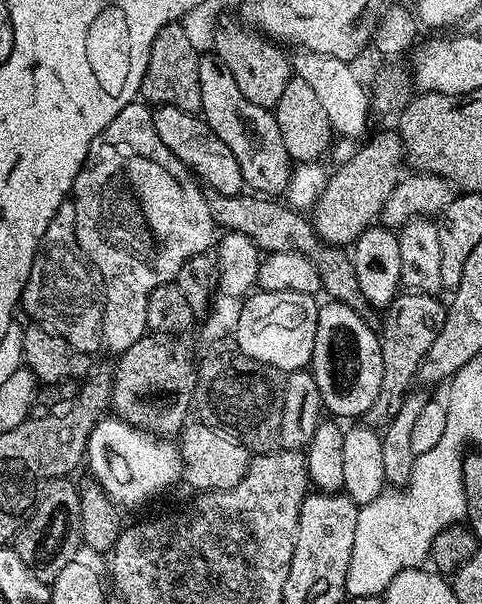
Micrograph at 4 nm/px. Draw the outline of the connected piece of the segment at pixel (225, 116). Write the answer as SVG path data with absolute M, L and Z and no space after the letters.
M207 51L199 58L199 78L201 79L201 116L233 151L237 158L237 167L241 167L244 186L248 190L268 198L278 198L286 194L287 184L291 178L293 162L285 151L285 143L281 140L281 127L277 127L274 112L265 107L257 107L257 103L249 103L241 91L237 91L237 83L233 74L221 55Z

